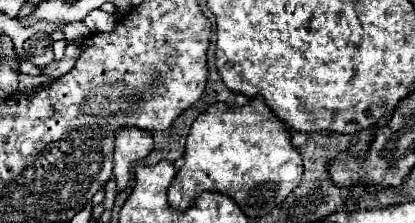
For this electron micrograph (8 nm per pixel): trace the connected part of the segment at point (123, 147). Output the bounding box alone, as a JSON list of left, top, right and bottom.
[114,127,152,191]

